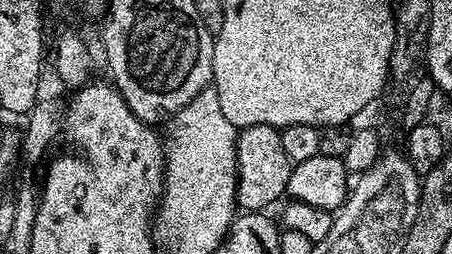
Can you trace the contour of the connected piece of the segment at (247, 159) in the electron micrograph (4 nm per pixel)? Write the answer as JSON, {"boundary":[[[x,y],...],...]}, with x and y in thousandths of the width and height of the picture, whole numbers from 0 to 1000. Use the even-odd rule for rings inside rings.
{"boundary":[[[584,484],[540,500],[527,520],[520,567],[529,709],[520,732],[520,791],[540,835],[580,835],[597,799],[615,803],[637,764],[635,732],[648,646],[639,618],[631,618],[631,583],[622,571],[617,520],[619,504]]]}

